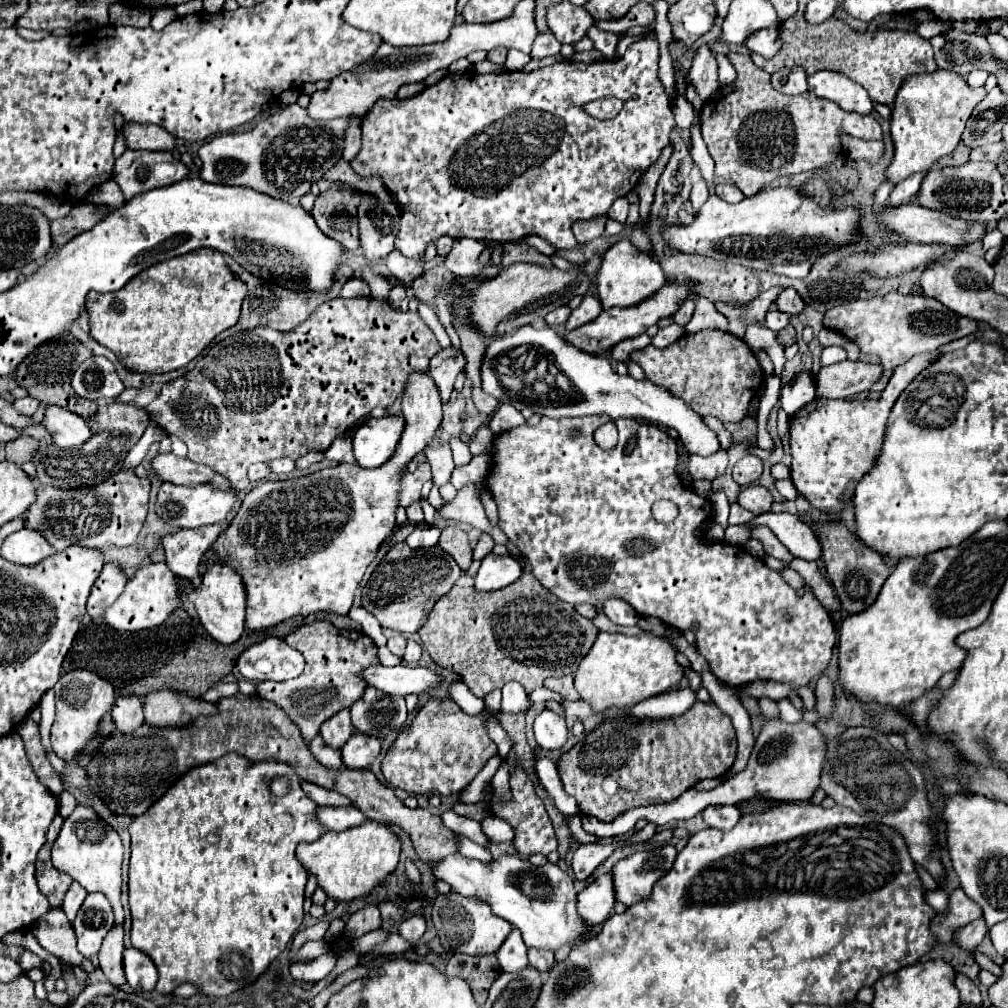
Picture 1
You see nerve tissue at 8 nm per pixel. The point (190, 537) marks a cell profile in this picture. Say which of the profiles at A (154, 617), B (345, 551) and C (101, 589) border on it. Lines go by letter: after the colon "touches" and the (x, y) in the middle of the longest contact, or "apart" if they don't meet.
A: touches (171, 569)
B: touches (217, 537)
C: apart

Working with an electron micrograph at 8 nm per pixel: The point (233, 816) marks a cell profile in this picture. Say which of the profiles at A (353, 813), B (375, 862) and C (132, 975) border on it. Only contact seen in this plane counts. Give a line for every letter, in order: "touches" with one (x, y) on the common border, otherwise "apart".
A: touches (320, 820)
B: touches (296, 852)
C: touches (152, 961)

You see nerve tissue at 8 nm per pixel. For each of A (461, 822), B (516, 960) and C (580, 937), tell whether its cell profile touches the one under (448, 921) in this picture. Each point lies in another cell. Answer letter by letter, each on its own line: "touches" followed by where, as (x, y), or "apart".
A: apart
B: touches (503, 941)
C: touches (488, 903)

